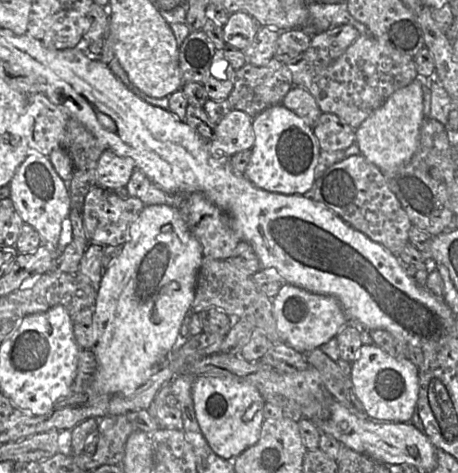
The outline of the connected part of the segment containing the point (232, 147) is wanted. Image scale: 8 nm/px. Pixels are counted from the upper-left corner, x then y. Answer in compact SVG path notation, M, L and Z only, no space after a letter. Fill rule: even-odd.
M230 110L214 128L209 139L209 152L215 159L230 158L234 154L251 150L255 135L250 116L240 110Z

